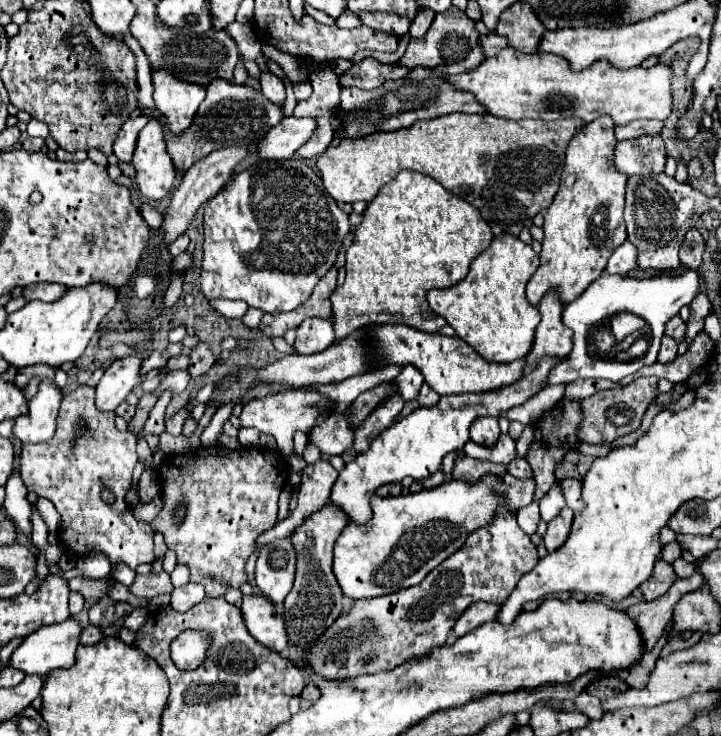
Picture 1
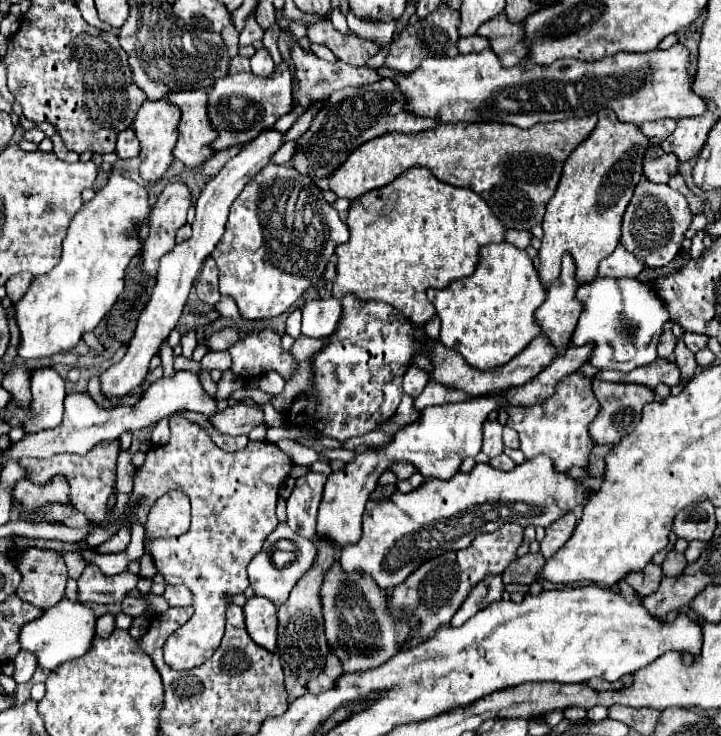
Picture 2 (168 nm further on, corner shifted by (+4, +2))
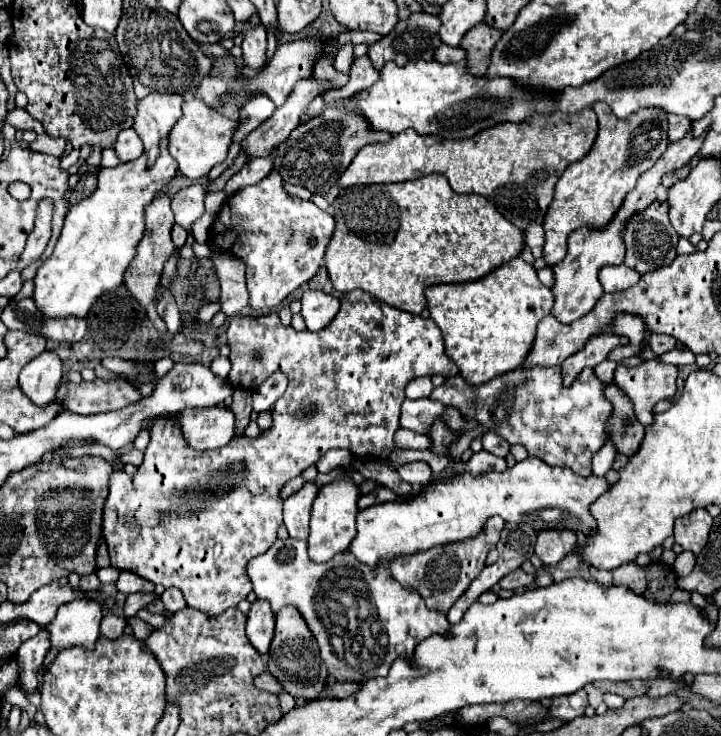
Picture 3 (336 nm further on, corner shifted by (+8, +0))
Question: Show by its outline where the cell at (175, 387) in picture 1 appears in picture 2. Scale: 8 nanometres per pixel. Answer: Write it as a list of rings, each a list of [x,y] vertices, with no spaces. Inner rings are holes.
[[[194,332],[184,334],[184,336],[182,336],[182,354],[184,354],[188,360],[192,360],[194,348],[196,348],[196,334],[194,334]]]

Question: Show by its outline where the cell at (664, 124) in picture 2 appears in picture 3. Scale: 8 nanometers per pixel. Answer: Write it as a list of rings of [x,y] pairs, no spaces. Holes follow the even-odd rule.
[[[678,114],[668,116],[668,138],[670,138],[670,142],[684,138],[690,132],[690,128],[692,128],[692,120],[678,116]]]

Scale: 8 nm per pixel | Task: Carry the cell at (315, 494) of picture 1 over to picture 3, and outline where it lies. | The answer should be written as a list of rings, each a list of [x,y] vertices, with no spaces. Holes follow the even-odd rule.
[[[306,482],[298,492],[284,500],[284,526],[288,534],[298,540],[308,538],[308,522],[310,522],[310,508],[316,498],[318,486]]]

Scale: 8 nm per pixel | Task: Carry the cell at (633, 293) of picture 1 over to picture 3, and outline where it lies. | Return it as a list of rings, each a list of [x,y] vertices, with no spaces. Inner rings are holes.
[[[616,316],[616,324],[612,328],[606,328],[604,332],[624,334],[630,338],[630,344],[626,348],[616,348],[616,352],[612,352],[608,360],[640,356],[640,344],[646,340],[646,330],[644,330],[644,322],[638,316]]]

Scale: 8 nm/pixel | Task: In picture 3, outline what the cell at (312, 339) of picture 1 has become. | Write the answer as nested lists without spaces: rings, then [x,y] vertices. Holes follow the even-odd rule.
[[[306,290],[302,296],[302,316],[306,328],[318,332],[326,328],[340,310],[340,300],[322,290]]]

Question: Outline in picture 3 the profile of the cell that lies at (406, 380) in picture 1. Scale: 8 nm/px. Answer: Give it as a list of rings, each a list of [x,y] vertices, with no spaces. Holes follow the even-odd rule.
[[[422,376],[422,378],[416,378],[416,380],[412,380],[408,384],[406,396],[412,398],[412,400],[416,400],[416,398],[428,398],[432,394],[432,390],[434,390],[432,380],[428,376]]]

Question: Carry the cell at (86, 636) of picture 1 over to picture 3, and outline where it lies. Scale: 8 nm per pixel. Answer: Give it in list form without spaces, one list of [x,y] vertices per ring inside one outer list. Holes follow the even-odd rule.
[[[106,614],[104,620],[102,620],[102,626],[100,626],[100,632],[102,632],[102,636],[114,640],[120,634],[124,634],[124,628],[126,628],[126,618],[120,618],[120,616],[114,616],[114,614]]]

